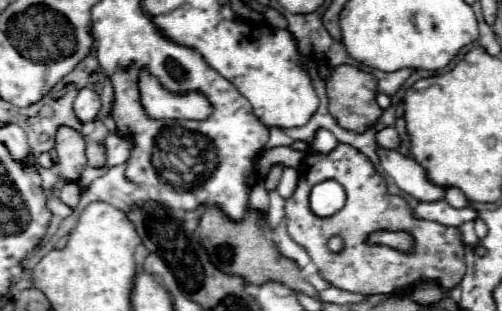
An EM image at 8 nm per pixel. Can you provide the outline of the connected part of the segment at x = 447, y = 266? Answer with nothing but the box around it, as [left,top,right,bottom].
[286,145,464,295]

